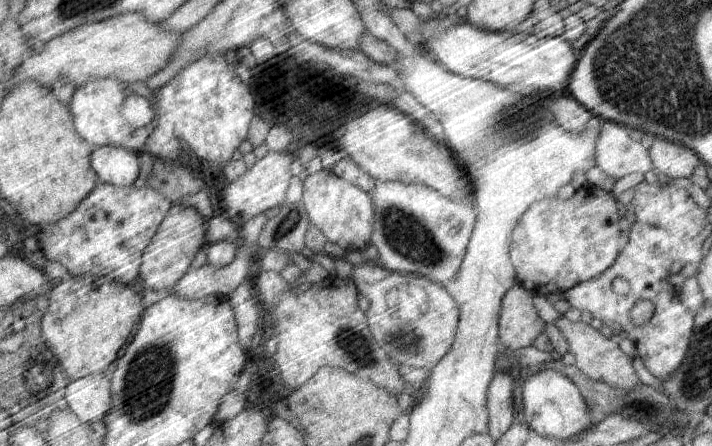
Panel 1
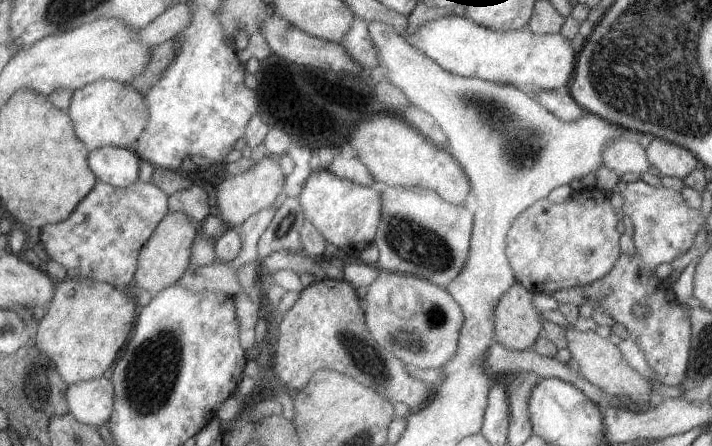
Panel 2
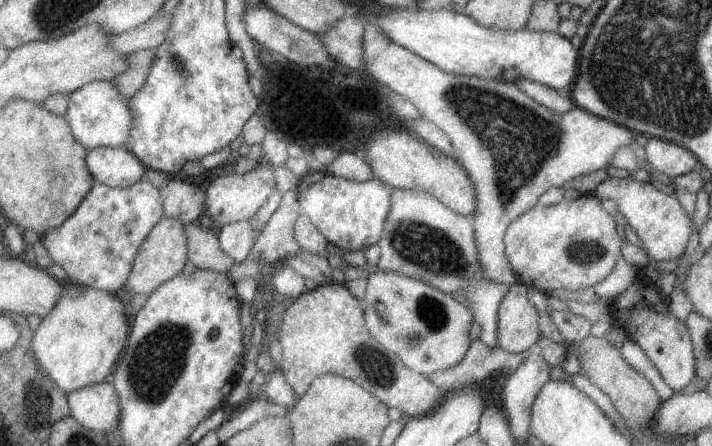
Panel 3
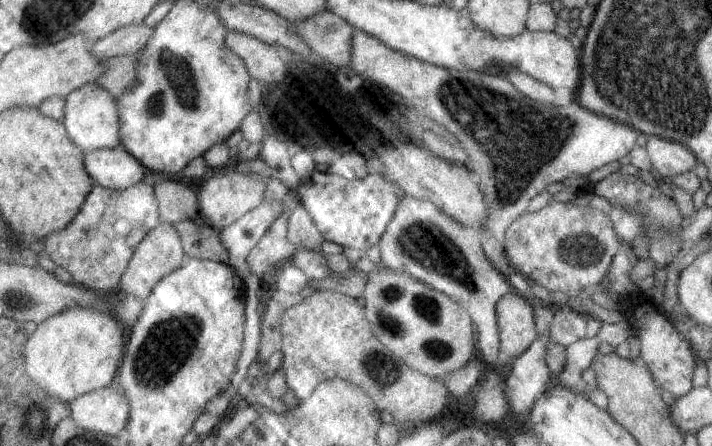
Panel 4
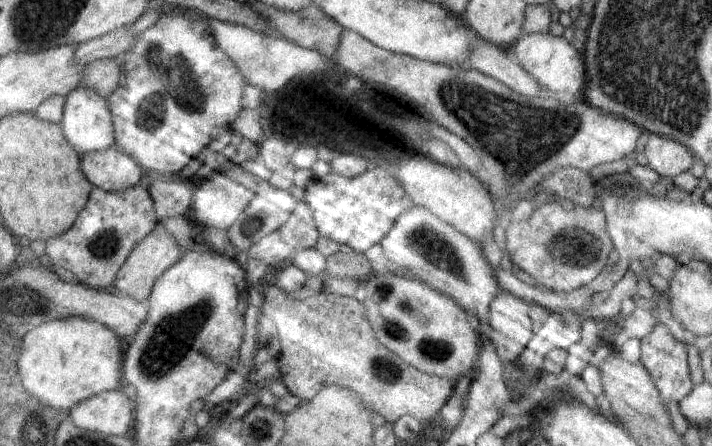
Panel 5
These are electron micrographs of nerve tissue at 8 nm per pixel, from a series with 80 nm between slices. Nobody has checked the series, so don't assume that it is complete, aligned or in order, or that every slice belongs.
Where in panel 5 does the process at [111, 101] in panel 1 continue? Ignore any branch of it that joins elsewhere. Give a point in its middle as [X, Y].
[87, 124]

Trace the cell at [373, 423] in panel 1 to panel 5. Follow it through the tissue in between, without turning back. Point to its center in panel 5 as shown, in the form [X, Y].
[328, 441]

